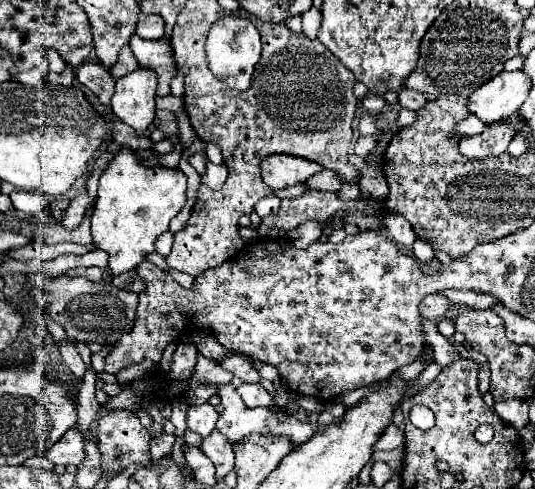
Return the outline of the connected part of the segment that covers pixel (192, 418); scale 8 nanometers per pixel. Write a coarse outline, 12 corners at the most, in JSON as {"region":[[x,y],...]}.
{"region":[[210,405],[188,409],[188,427],[208,437],[218,421],[218,411]]}

